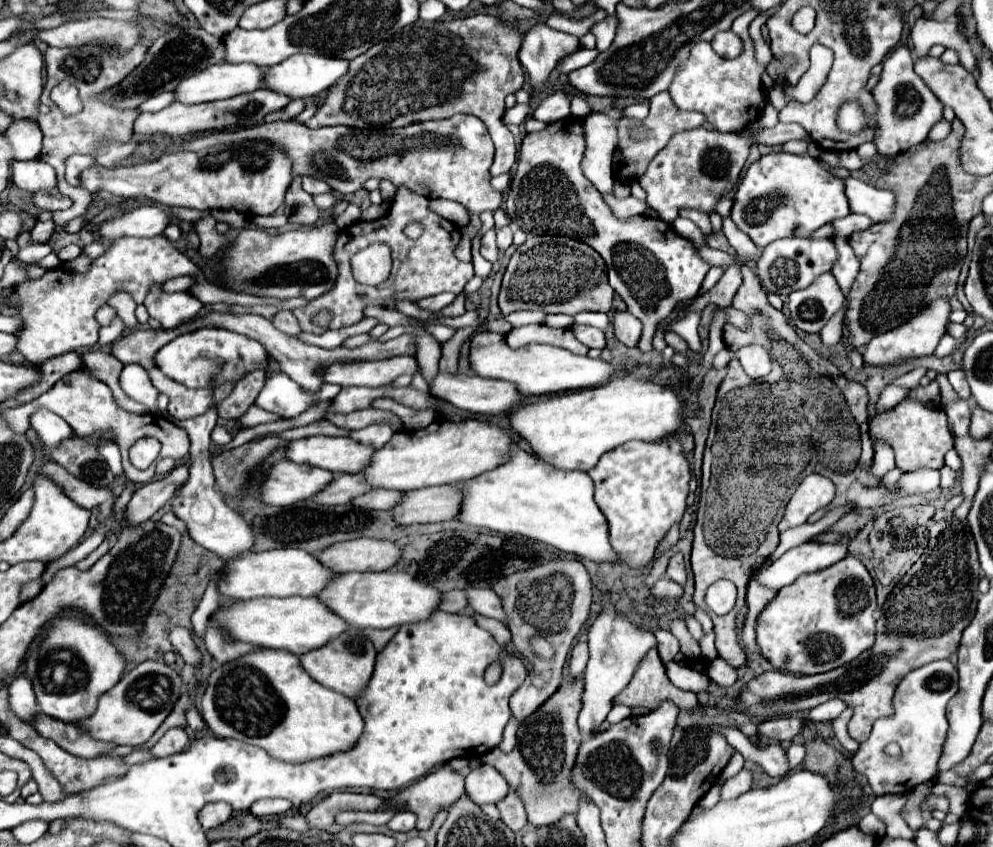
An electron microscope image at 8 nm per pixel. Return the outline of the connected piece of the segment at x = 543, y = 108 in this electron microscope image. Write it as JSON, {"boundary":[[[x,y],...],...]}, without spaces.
{"boundary":[[[554,91],[552,95],[544,97],[534,109],[534,117],[544,123],[552,123],[568,115],[570,115],[570,97],[564,91]]]}

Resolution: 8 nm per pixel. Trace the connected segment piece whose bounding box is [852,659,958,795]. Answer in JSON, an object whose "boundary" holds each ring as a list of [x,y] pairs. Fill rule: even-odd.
{"boundary":[[[938,659],[932,661],[924,667],[918,667],[914,671],[910,671],[898,685],[896,693],[894,693],[894,715],[892,717],[884,717],[878,719],[872,727],[870,737],[860,745],[860,749],[856,751],[856,755],[852,755],[852,765],[854,771],[864,775],[872,787],[872,791],[876,795],[890,795],[890,793],[910,793],[916,785],[926,783],[930,779],[936,777],[938,773],[938,757],[942,753],[942,743],[946,739],[946,731],[948,731],[948,721],[946,721],[946,705],[948,701],[954,697],[954,693],[958,691],[958,671],[954,667],[954,663],[950,659]],[[888,743],[898,743],[902,747],[902,759],[894,759],[888,757],[882,749]]]}

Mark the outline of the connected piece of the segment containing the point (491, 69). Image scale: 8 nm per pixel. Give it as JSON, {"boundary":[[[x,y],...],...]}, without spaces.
{"boundary":[[[474,15],[454,21],[416,21],[404,31],[394,33],[388,41],[376,43],[366,53],[350,61],[350,71],[330,87],[328,99],[318,109],[318,113],[306,123],[310,129],[320,129],[328,125],[348,125],[348,127],[406,127],[418,121],[446,119],[456,113],[468,113],[480,117],[495,147],[494,162],[490,168],[492,177],[508,173],[517,160],[514,135],[502,123],[504,99],[516,93],[524,85],[524,71],[518,61],[518,51],[524,41],[518,25],[508,23],[492,15]]]}

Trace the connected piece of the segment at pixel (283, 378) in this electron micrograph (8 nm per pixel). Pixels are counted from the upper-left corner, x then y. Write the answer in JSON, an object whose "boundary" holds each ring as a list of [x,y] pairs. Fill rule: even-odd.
{"boundary":[[[284,372],[268,373],[266,385],[260,391],[256,403],[266,411],[278,413],[282,418],[293,418],[322,400],[334,399],[340,389],[340,385],[326,383],[317,393],[310,394]]]}

